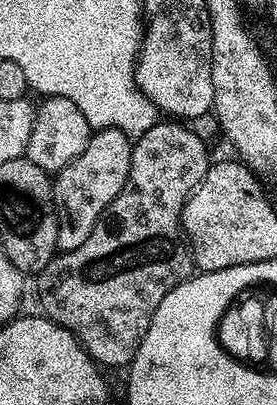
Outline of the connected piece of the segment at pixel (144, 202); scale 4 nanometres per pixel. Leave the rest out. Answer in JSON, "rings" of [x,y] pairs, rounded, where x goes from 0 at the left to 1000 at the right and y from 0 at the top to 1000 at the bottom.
{"rings":[[[581,294],[480,348],[473,422],[466,425],[458,452],[433,481],[379,516],[379,528],[350,548],[336,575],[314,590],[314,600],[285,600],[285,610],[209,622],[188,649],[130,686],[134,733],[148,741],[144,770],[173,783],[181,793],[195,793],[206,802],[224,802],[242,817],[256,817],[278,832],[278,840],[292,844],[296,857],[321,872],[321,879],[350,894],[354,904],[383,906],[379,901],[397,901],[408,911],[430,909],[433,901],[437,909],[462,906],[480,891],[484,877],[502,867],[502,847],[516,847],[516,827],[531,827],[531,807],[545,807],[545,788],[560,778],[563,763],[574,760],[574,748],[588,748],[603,719],[617,719],[646,699],[661,699],[675,686],[700,681],[697,620],[668,583],[653,533],[668,521],[682,484],[718,464],[726,444],[747,432],[762,405],[762,385],[755,388],[751,363],[726,351],[722,333],[693,328],[668,309],[679,306],[639,294]]]}

